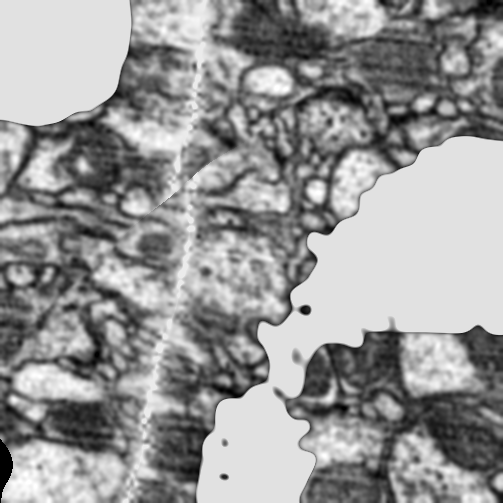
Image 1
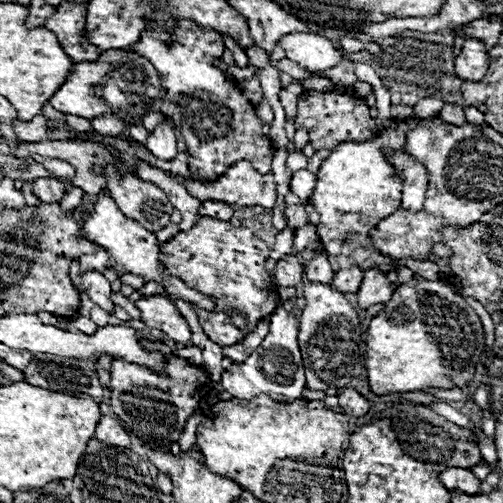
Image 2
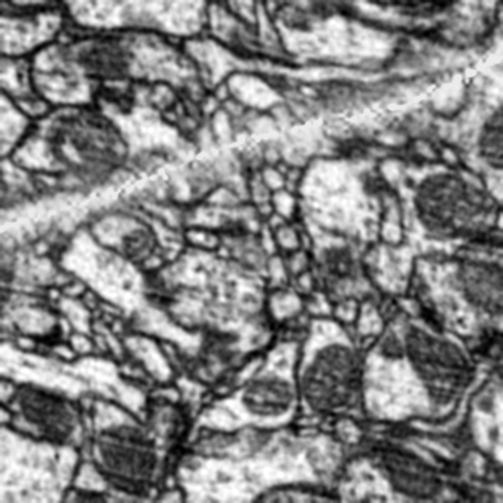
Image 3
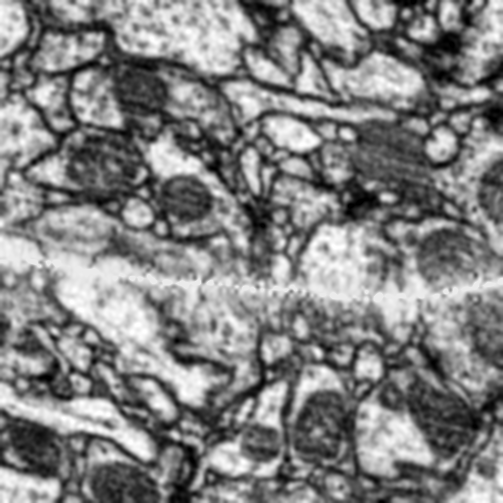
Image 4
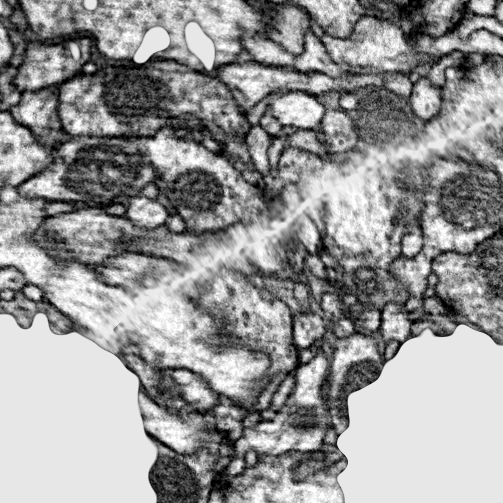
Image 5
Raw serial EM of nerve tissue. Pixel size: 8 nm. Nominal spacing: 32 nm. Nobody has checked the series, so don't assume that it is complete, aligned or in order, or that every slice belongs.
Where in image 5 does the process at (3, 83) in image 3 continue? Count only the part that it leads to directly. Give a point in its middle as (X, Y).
(39, 110)

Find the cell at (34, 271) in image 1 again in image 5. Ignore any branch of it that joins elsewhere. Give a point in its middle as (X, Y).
(4, 279)

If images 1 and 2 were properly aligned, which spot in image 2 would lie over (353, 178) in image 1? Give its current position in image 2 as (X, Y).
(341, 174)

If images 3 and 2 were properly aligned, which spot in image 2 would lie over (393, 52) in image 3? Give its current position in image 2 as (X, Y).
(446, 1)

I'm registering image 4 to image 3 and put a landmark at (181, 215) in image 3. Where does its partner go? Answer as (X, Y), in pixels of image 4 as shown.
(175, 254)

